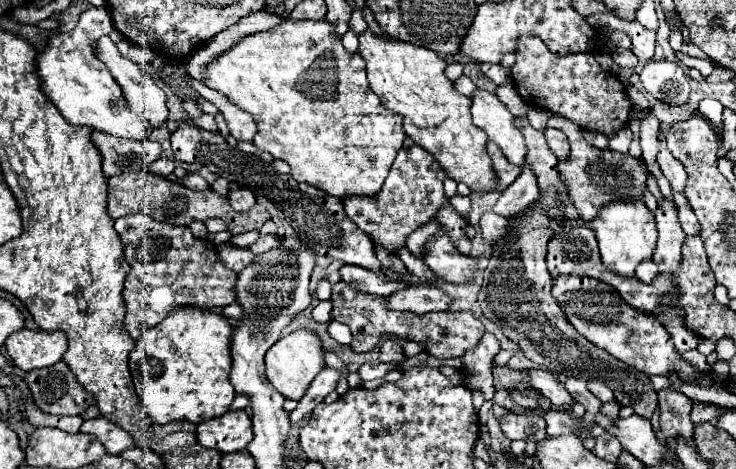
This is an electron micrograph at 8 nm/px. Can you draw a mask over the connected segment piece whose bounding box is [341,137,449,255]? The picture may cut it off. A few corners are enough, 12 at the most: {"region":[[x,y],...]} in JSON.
{"region":[[407,137],[377,195],[343,211],[395,255],[449,203],[447,173]]}

